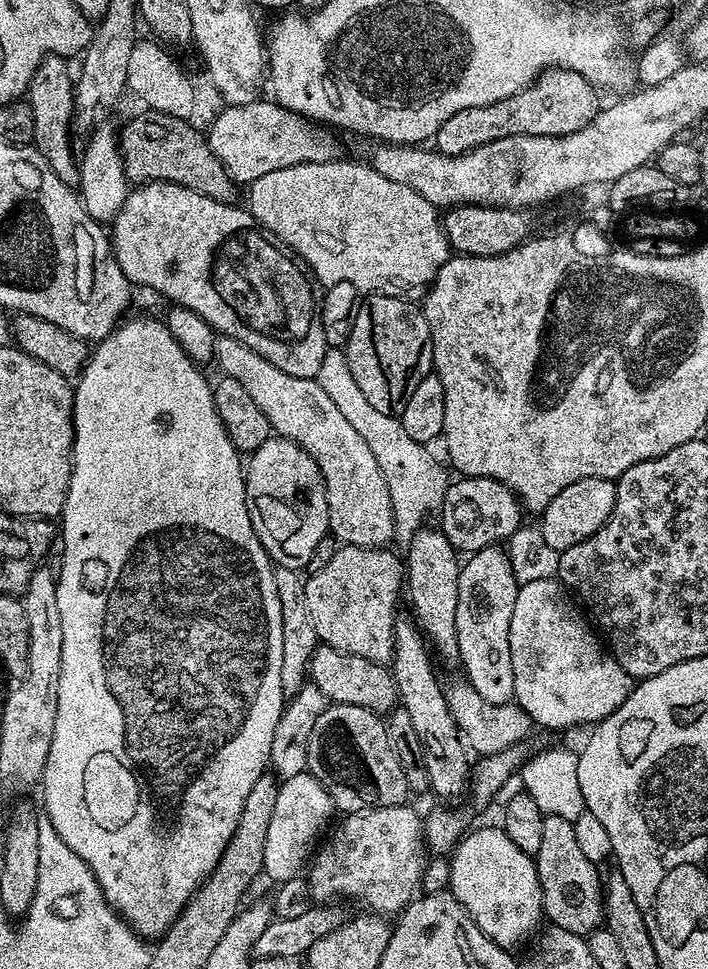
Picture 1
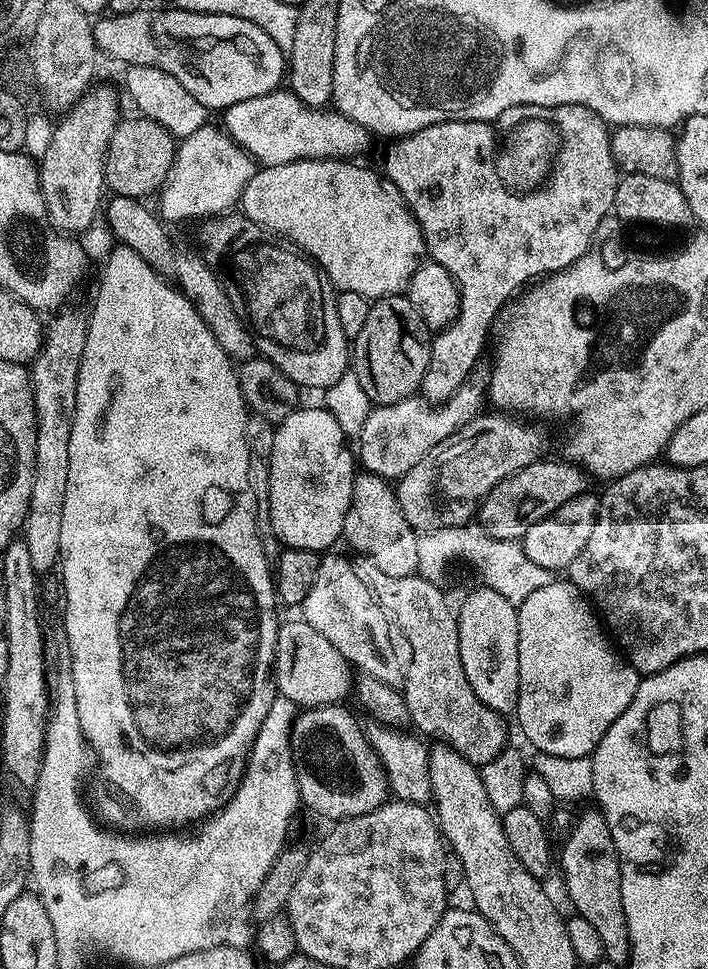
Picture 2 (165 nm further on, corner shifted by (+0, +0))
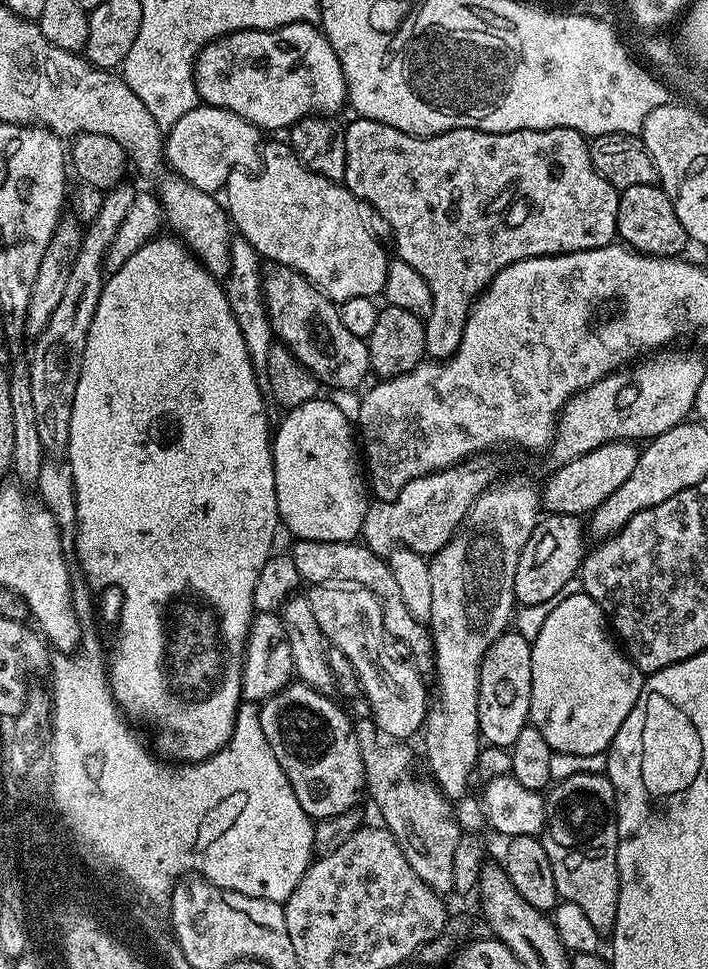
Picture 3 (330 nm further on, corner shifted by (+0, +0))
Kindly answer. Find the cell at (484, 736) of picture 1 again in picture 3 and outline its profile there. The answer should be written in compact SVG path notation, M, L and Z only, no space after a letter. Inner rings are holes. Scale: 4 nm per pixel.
M296 540L293 545L293 548L290 549L290 555L294 566L298 566L298 574L305 585L315 586L318 584L344 584L345 582L351 582L353 585L370 590L380 599L380 605L384 611L384 625L403 647L405 644L412 651L410 656L416 667L424 670L427 669L427 664L429 667L433 663L432 633L426 627L425 621L414 618L414 614L410 614L410 610L406 610L406 602L402 602L402 594L398 590L398 582L394 582L394 574L389 570L387 559L383 555L372 552L363 542L357 542L356 540L347 540L346 542Z

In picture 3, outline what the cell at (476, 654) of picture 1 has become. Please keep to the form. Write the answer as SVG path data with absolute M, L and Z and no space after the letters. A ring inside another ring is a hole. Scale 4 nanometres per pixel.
M506 630L486 650L478 682L478 726L485 745L511 749L518 733L529 727L530 686L532 685L532 645L522 634Z

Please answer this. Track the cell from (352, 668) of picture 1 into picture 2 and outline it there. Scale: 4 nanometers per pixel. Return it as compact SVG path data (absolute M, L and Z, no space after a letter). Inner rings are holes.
M303 618L288 620L285 624L283 621L276 630L274 687L279 695L290 698L300 710L340 704L353 691L354 668Z

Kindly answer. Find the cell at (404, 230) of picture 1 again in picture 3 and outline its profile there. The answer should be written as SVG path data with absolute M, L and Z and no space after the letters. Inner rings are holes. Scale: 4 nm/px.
M265 143L258 171L255 174L248 170L232 172L228 176L227 192L226 211L231 223L235 231L254 248L260 258L273 264L290 266L301 272L333 302L359 296L376 298L383 293L390 252L389 249L388 252L384 249L384 244L376 233L376 209L364 200L359 200L343 183L314 174L291 152L287 143Z

